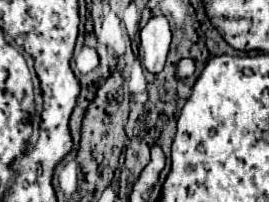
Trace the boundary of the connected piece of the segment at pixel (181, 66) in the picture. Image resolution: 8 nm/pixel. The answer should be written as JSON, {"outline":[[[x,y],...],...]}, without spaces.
{"outline":[[[181,58],[177,64],[177,70],[175,70],[175,78],[185,80],[193,74],[193,70],[195,70],[195,60],[193,58]]]}

